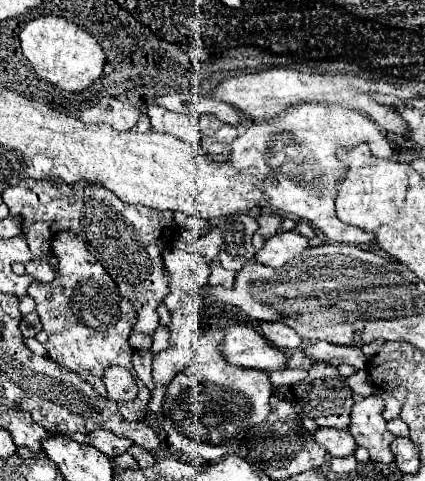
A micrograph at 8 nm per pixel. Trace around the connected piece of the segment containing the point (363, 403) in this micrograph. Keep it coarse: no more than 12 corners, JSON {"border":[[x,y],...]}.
{"border":[[378,394],[356,398],[350,434],[370,460],[390,464],[394,454]]}

